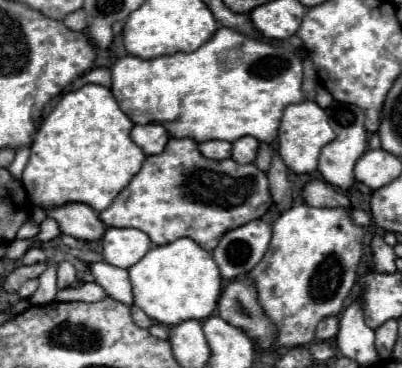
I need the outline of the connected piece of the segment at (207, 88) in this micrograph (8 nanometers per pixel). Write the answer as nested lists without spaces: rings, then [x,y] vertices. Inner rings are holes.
[[[219,27],[217,33],[191,53],[175,53],[163,55],[157,59],[139,59],[139,57],[123,57],[113,65],[113,95],[125,115],[133,123],[161,123],[169,129],[171,137],[193,137],[197,143],[221,139],[221,141],[237,141],[239,137],[251,135],[259,141],[271,143],[277,137],[283,109],[291,103],[301,103],[303,71],[301,57],[285,45],[269,45],[261,39],[245,35],[231,27]]]

